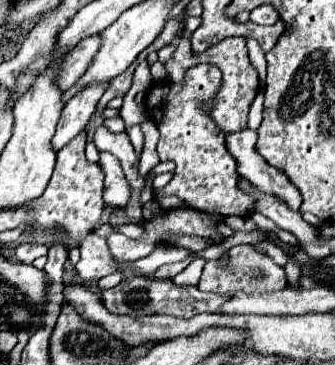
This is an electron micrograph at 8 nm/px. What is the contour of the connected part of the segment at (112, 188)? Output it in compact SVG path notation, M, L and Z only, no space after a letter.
M100 152L100 160L98 160L100 168L104 170L104 202L108 206L124 206L124 202L128 202L128 182L124 178L124 172L120 168L120 162L116 156L108 154L108 152Z

